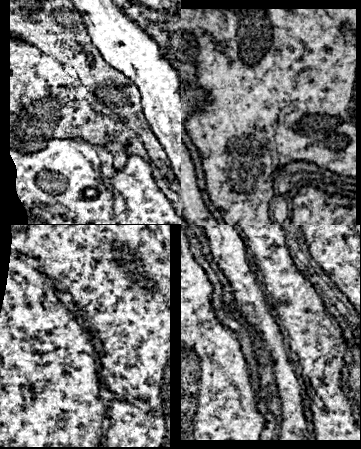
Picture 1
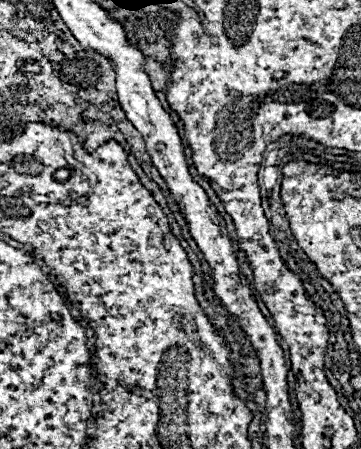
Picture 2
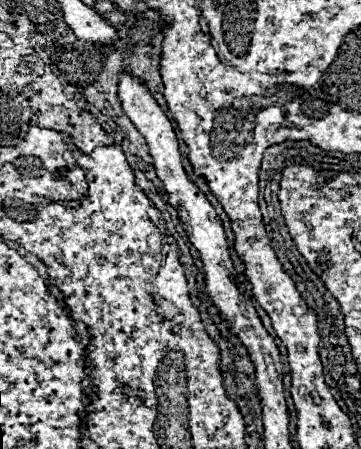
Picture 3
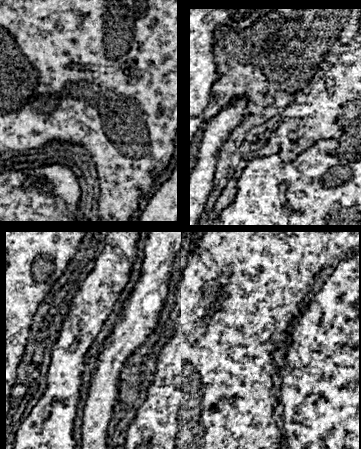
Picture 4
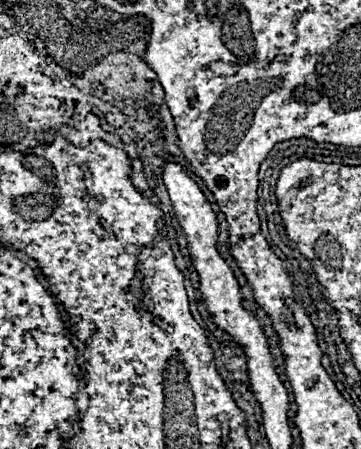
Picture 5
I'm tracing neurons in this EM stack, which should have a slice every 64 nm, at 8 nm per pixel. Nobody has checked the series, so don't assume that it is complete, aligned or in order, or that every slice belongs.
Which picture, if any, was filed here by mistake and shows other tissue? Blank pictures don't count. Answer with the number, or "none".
none

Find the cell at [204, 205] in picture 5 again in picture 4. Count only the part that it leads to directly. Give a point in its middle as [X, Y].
[140, 316]

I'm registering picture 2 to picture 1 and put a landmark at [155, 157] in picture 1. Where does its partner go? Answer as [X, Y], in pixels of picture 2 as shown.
[129, 138]

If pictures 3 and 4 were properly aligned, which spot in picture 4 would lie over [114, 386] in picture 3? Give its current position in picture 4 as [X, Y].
[243, 393]

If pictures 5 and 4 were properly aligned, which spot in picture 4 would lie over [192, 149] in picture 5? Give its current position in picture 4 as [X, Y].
[165, 154]

